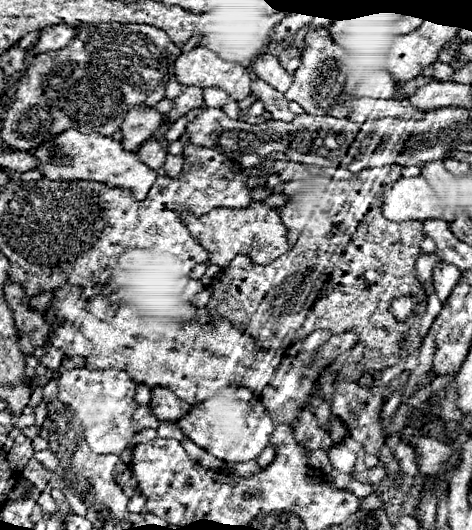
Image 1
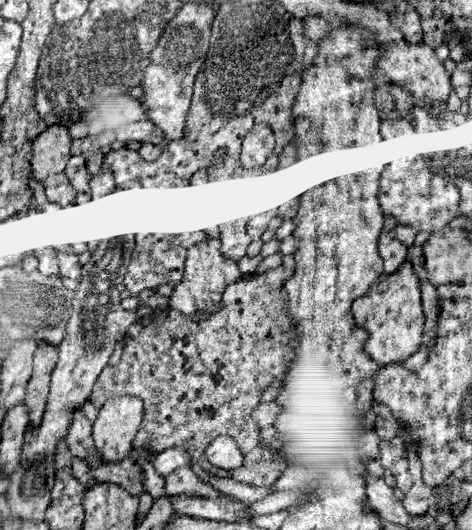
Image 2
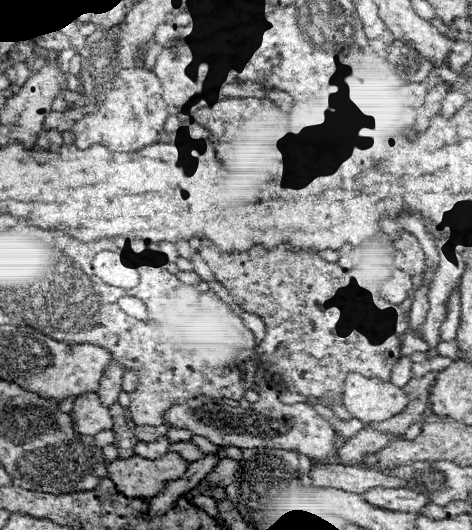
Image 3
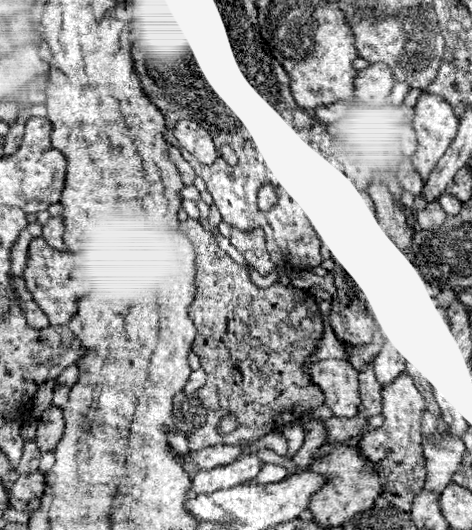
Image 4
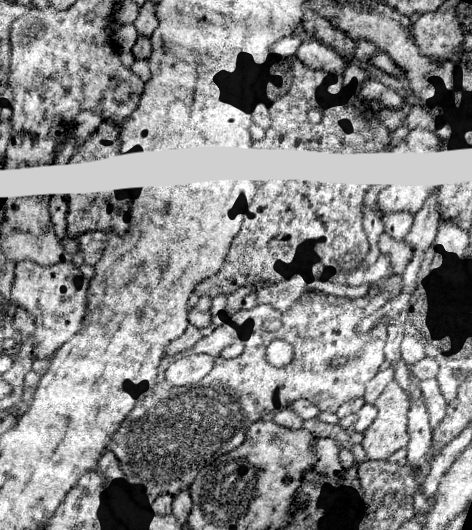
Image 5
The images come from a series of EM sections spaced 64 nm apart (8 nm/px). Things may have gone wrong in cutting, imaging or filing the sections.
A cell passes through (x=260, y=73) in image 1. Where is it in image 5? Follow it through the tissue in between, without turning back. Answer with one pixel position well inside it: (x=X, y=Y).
(x=410, y=349)

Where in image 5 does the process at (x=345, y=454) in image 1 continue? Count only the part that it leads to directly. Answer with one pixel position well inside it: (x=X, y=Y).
(x=145, y=21)

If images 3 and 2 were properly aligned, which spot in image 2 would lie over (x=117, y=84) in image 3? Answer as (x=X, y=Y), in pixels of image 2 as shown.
(x=445, y=184)

